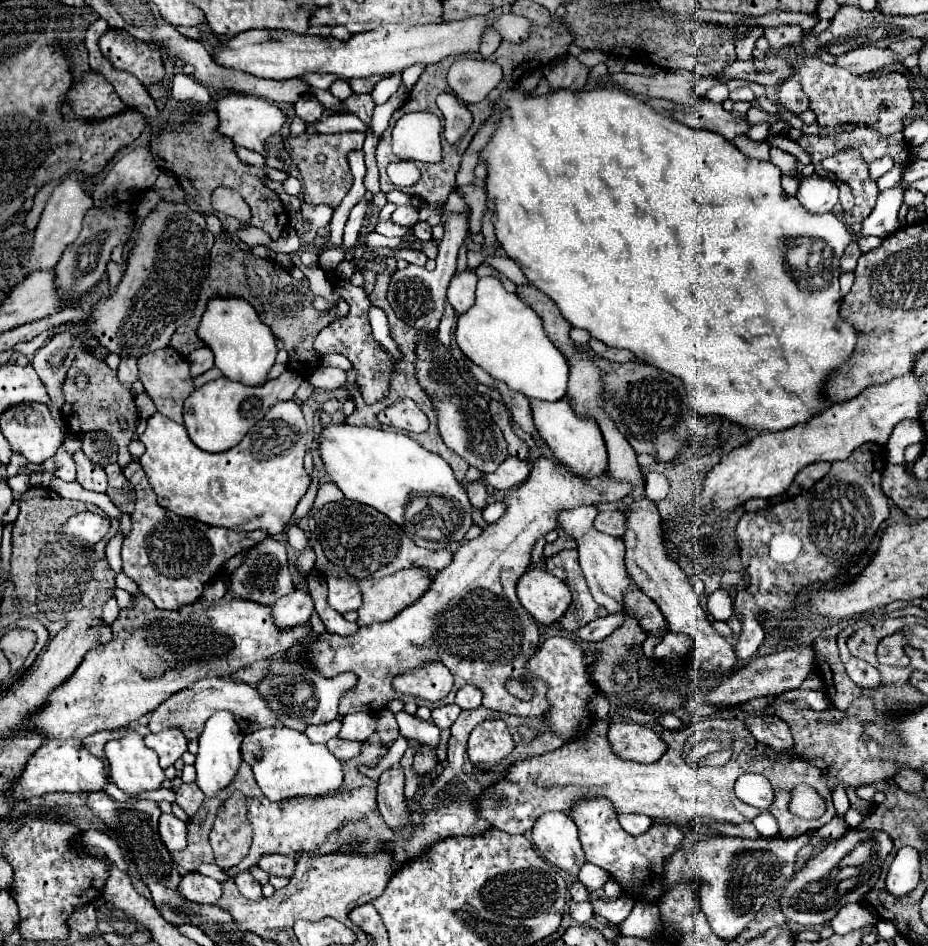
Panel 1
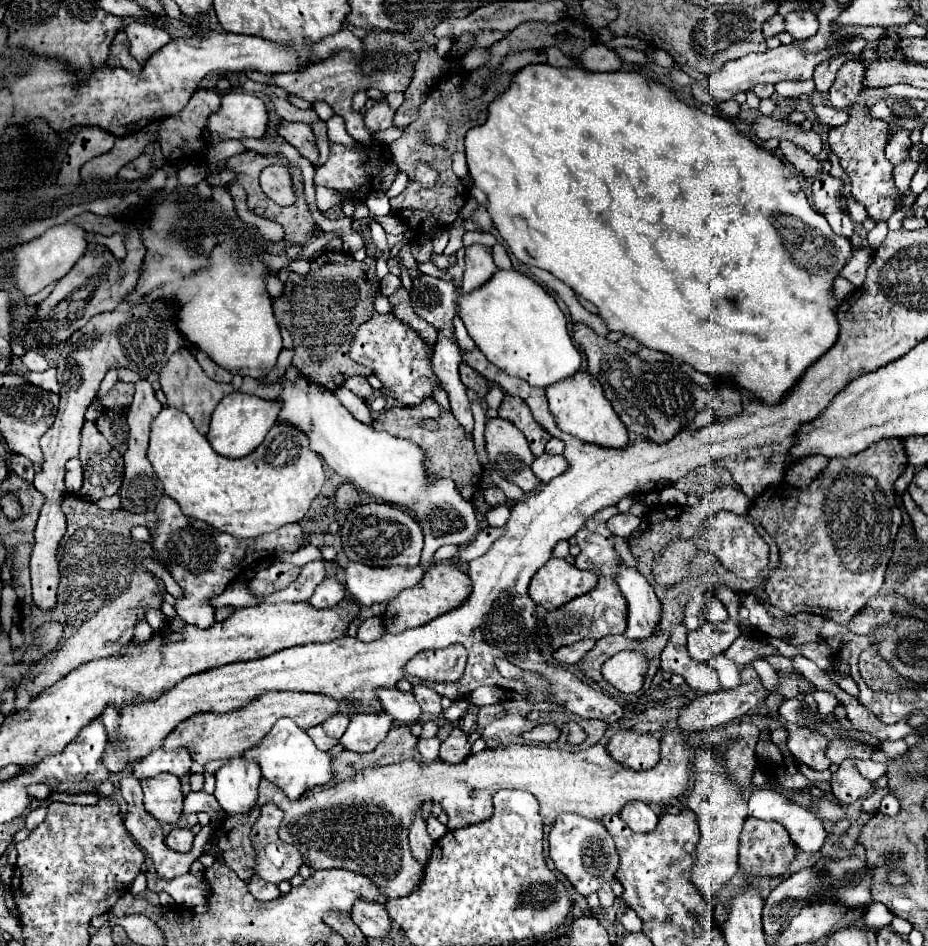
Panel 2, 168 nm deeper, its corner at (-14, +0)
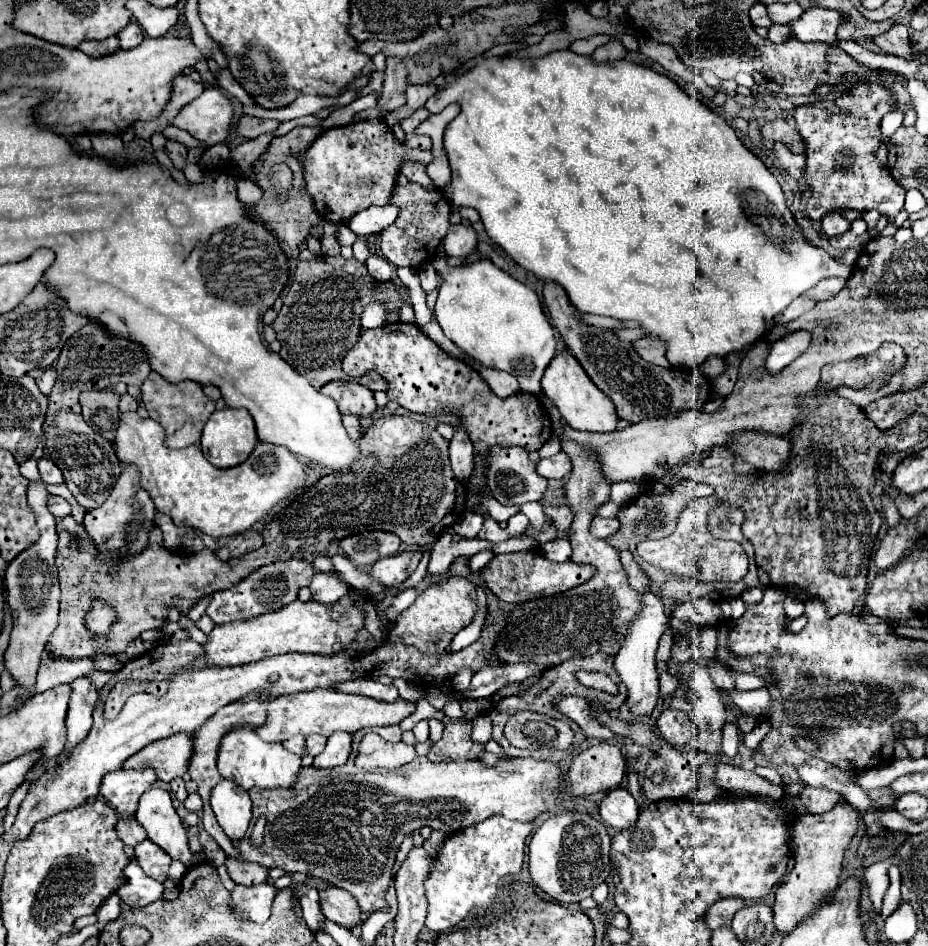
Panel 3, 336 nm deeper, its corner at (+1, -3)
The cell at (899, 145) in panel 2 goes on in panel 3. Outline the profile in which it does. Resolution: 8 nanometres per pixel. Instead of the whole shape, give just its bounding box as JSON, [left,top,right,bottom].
[882,111,904,137]

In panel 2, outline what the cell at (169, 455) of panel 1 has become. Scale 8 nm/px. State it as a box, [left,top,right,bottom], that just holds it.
[147,408,323,538]

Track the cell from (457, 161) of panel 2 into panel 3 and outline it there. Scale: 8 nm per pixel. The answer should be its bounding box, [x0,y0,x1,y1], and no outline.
[300,119,432,223]

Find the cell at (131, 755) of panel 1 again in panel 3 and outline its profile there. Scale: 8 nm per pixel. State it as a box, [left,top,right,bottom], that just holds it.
[136,787,192,865]

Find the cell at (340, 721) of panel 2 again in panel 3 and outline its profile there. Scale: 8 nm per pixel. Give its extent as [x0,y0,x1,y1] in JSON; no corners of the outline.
[306,735,326,755]

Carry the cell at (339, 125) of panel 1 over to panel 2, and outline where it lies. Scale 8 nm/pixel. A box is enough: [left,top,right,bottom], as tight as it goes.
[271,96,319,124]

